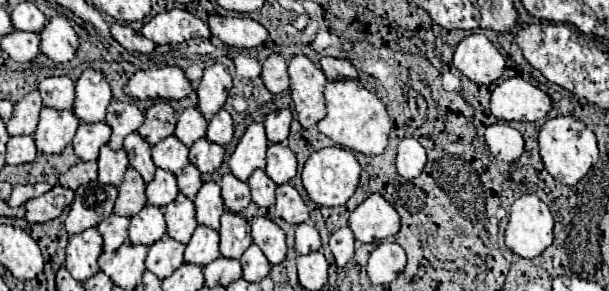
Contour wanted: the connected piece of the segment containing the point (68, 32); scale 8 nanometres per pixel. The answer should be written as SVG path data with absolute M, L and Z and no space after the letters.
M63 16L49 18L39 36L41 36L41 52L53 62L69 62L79 46L75 30Z

